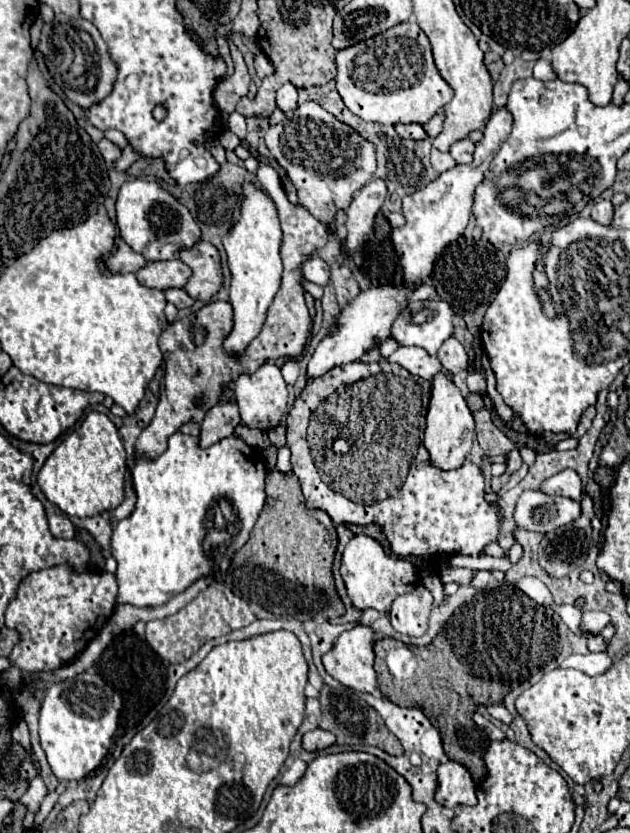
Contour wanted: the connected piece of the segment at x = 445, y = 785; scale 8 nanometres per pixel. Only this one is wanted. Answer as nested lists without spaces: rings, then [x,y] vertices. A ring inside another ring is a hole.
[[[448,760],[446,764],[440,764],[436,802],[446,808],[456,808],[460,804],[476,804],[476,786],[472,782],[472,776],[458,762]]]

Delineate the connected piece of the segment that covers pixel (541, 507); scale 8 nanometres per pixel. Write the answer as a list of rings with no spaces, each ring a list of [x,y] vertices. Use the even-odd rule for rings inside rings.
[[[532,490],[522,492],[514,510],[516,530],[530,530],[540,534],[570,524],[578,516],[580,516],[580,502]]]

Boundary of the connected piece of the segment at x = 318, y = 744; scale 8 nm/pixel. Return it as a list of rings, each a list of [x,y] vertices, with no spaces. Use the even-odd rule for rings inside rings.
[[[316,728],[312,732],[306,732],[304,738],[302,738],[302,748],[306,752],[318,752],[318,750],[326,750],[330,748],[332,744],[336,744],[336,736],[328,730],[322,730],[322,728]]]

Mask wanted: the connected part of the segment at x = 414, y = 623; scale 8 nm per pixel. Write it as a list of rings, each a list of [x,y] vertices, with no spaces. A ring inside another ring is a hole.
[[[416,586],[412,592],[398,596],[388,614],[394,630],[406,636],[422,636],[428,630],[432,602],[432,594],[424,586]]]

